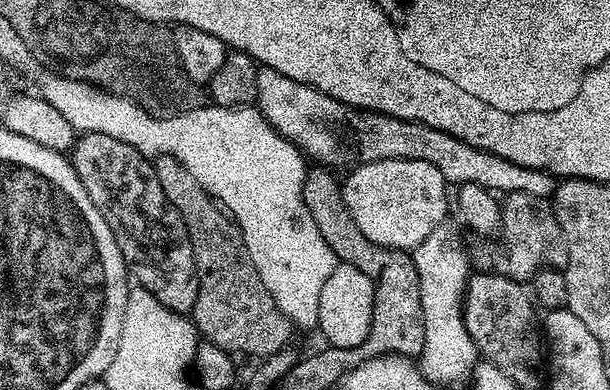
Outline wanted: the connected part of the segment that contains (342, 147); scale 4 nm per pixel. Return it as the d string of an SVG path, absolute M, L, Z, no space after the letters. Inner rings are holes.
M260 66L257 67L256 73L258 94L255 107L260 108L261 113L255 112L257 109L252 106L246 108L205 106L177 116L157 118L122 96L105 92L95 84L85 84L83 80L73 80L67 74L57 74L52 70L39 73L38 92L46 102L50 102L50 106L54 106L54 110L59 110L65 116L66 122L70 122L70 126L74 126L77 133L110 134L110 138L118 138L134 146L134 150L149 158L158 156L178 158L178 162L182 162L182 166L186 166L186 170L190 170L190 174L198 178L198 182L208 195L223 205L228 215L235 220L246 242L246 250L254 262L254 270L258 270L258 278L262 278L262 286L266 286L278 310L282 310L284 317L291 320L297 329L317 327L318 298L322 294L322 286L326 286L326 278L330 278L332 273L334 257L330 246L326 246L326 238L318 234L318 226L314 226L314 218L310 218L306 210L304 156L288 140L293 140L312 159L312 162L320 166L348 163L351 165L355 160L362 164L379 160L421 160L430 162L430 166L438 166L438 170L442 170L444 179L452 186L477 184L497 194L525 192L543 200L548 200L555 193L558 180L548 172L518 166L506 158L498 158L498 154L490 154L442 130L434 130L413 120L399 120L393 116L383 116L381 112L365 112L350 108L347 104L340 104L334 98L322 94L314 86L294 82L294 78L286 78L286 74L278 74L278 70L273 68Z

